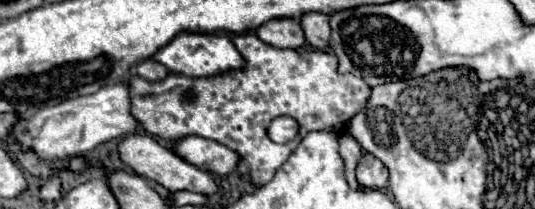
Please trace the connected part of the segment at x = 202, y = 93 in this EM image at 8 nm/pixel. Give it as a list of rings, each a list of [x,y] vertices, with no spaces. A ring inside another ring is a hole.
[[[237,34],[233,38],[247,66],[243,70],[225,72],[209,78],[191,78],[183,74],[169,74],[161,82],[147,82],[133,78],[131,104],[133,116],[143,130],[177,140],[185,136],[203,136],[215,140],[239,154],[237,172],[243,180],[263,186],[277,168],[289,158],[307,132],[329,130],[339,134],[339,150],[345,160],[347,182],[353,190],[359,188],[355,180],[355,166],[363,156],[361,144],[349,134],[349,122],[359,114],[371,96],[371,88],[363,78],[337,72],[337,56],[323,50],[281,50],[263,44],[257,34]],[[291,116],[299,122],[299,136],[287,144],[275,144],[267,136],[267,128],[273,118]]]

